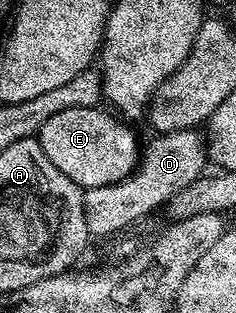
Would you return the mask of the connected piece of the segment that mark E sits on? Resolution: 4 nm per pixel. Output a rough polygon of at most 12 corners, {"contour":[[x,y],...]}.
{"contour":[[98,106],[61,109],[37,136],[84,189],[121,181],[141,143]]}

